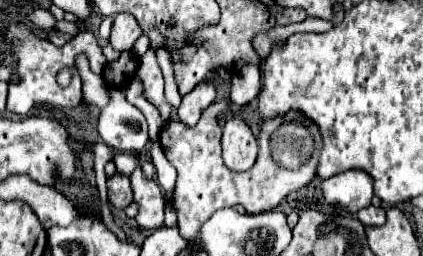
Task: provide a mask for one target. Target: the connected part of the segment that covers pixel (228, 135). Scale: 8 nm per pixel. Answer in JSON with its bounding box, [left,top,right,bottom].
[222,119,258,171]

